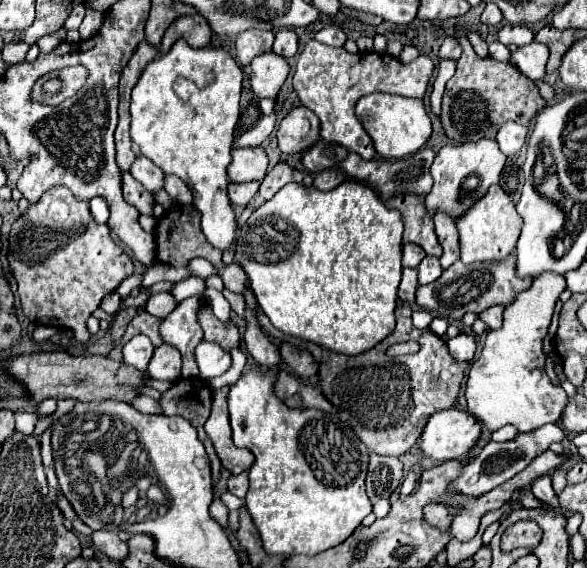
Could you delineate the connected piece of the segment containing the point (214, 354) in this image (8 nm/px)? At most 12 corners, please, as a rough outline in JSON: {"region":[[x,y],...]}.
{"region":[[200,340],[196,364],[202,378],[232,366],[232,358],[216,342]]}

